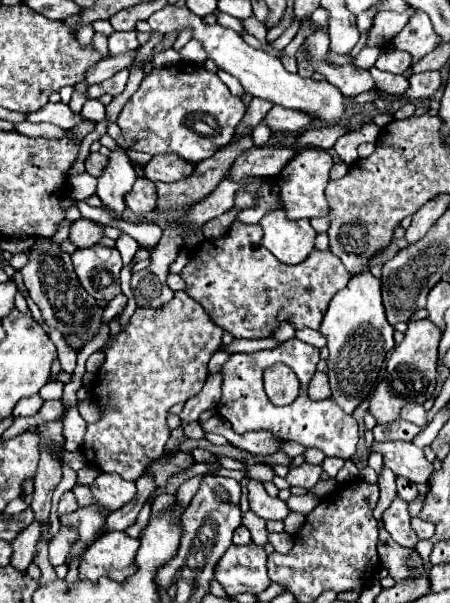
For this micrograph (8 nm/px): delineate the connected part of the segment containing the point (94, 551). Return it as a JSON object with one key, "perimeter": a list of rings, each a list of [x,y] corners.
{"perimeter":[[[121,531],[101,535],[85,553],[79,565],[79,577],[97,583],[101,577],[123,583],[135,571],[135,555],[139,539],[131,539]]]}

